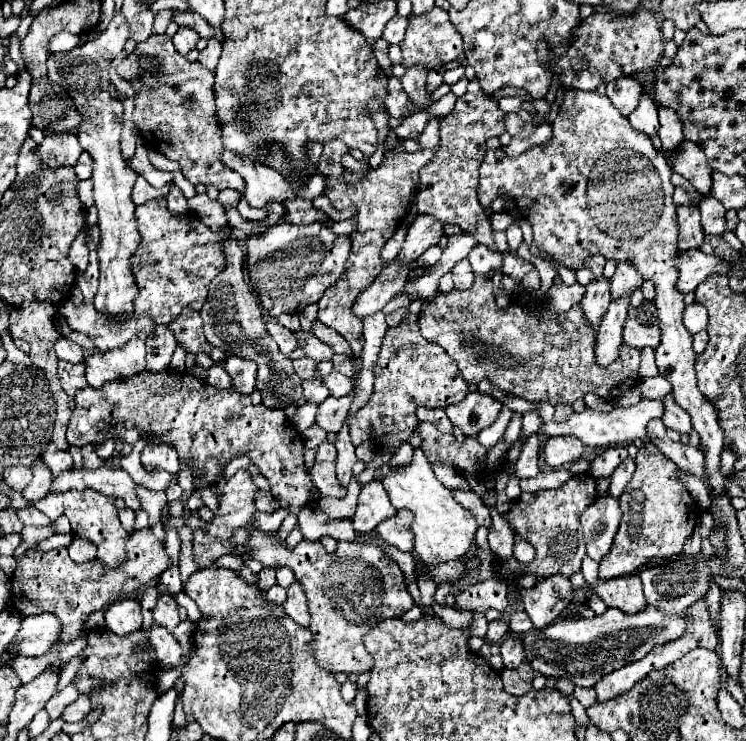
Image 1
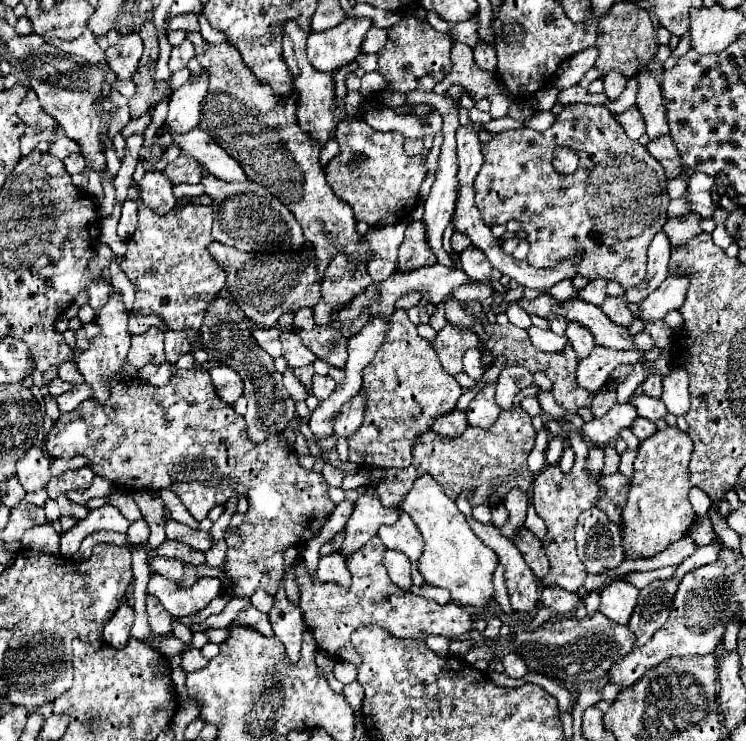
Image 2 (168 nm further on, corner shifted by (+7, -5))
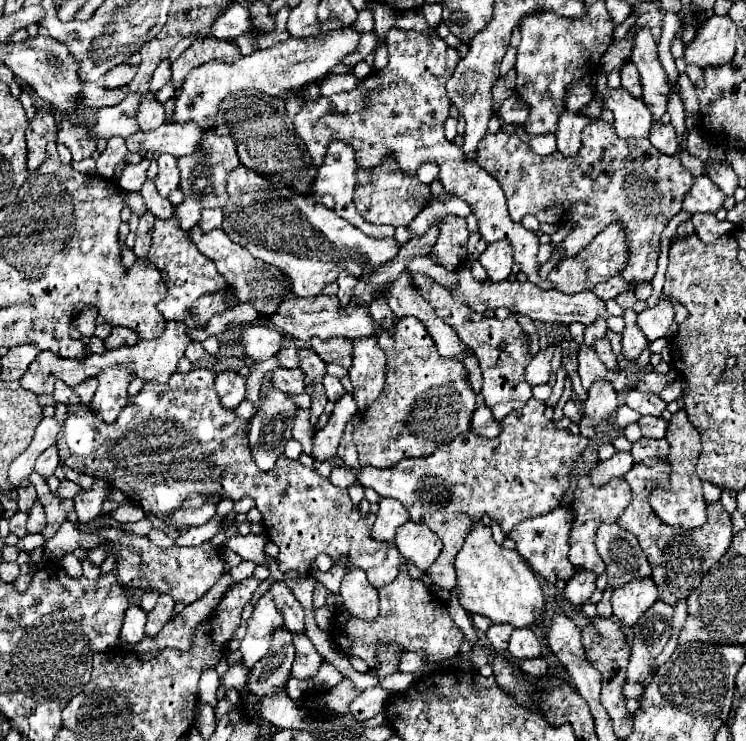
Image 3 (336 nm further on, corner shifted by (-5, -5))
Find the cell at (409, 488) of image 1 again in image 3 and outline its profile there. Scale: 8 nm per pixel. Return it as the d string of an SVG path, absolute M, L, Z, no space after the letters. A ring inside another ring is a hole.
M472 521L472 529L468 531L462 547L456 553L454 559L456 569L456 587L460 605L470 611L484 617L490 617L492 623L510 623L514 627L532 627L534 625L534 611L544 611L544 595L540 589L540 583L534 575L534 571L526 565L526 561L512 549L504 549L492 539L490 525L484 525L482 521Z

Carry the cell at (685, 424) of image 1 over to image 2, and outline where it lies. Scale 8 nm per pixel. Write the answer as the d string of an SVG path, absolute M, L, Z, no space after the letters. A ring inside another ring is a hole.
M644 393L640 395L632 395L630 403L636 407L638 415L644 417L644 419L650 419L650 421L656 421L656 419L664 419L664 415L668 413L664 403L660 399L654 399L654 397L648 397Z

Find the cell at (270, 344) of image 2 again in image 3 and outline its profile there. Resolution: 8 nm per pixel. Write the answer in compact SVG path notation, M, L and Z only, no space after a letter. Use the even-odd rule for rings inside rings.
M250 327L240 337L240 345L244 355L252 357L254 361L264 361L274 357L280 351L284 335L272 327Z

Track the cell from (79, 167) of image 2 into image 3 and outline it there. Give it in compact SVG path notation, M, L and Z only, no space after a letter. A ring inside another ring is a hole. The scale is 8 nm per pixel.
M62 121L58 125L58 143L64 143L74 161L82 161L88 157L94 157L96 143L88 141L90 131L84 125L74 125L70 121Z

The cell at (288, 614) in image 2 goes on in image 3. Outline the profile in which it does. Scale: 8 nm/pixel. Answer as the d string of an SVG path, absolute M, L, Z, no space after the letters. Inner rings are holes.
M292 633L292 639L294 639L294 649L296 649L292 675L298 679L314 677L322 665L320 653L314 649L312 641L304 633Z

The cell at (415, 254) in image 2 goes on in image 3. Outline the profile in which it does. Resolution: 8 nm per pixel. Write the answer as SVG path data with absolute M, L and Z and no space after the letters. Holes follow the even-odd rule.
M446 215L440 219L440 237L436 239L436 245L432 245L430 255L438 265L446 267L448 271L456 271L466 259L466 243L466 219L458 215Z

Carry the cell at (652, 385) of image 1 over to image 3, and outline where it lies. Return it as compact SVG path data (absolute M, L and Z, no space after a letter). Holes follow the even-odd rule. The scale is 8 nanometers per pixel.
M672 381L672 383L668 383L668 385L664 387L664 391L660 391L660 397L662 397L666 403L676 401L680 395L682 395L682 385L680 385L680 381Z

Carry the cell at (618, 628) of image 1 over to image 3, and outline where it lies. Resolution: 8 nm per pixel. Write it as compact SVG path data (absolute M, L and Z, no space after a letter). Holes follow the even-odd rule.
M524 627L524 629L514 629L508 651L516 659L532 659L532 657L542 657L544 645L532 629Z

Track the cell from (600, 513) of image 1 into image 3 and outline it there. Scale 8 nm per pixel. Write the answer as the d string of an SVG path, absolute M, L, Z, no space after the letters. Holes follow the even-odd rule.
M604 523L596 531L596 549L606 565L608 587L616 589L638 577L650 577L650 565L636 537L616 523Z

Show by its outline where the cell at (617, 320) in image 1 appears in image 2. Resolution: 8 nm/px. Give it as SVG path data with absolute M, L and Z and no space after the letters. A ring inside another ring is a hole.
M596 347L586 359L578 363L576 369L576 381L580 387L598 393L604 383L608 381L610 373L620 365L620 363L636 363L640 361L640 353L636 351L614 351L614 349L604 349Z

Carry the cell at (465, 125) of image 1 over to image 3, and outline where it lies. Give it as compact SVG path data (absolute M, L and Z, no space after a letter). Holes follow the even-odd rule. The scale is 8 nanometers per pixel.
M610 225L590 245L586 245L576 257L560 261L548 273L548 281L552 281L552 287L562 291L562 293L590 291L590 289L594 289L594 285L598 285L602 281L608 281L610 277L618 275L618 271L624 269L624 265L626 265L626 255L628 255L628 247L624 243L622 227L620 225Z

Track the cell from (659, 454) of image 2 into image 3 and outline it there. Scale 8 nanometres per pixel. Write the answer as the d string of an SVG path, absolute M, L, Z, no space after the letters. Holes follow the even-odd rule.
M680 409L678 413L672 415L664 439L670 445L670 453L666 457L666 461L670 463L668 487L658 485L650 491L650 507L656 513L656 517L660 517L660 521L664 521L666 525L678 525L688 531L702 527L706 523L706 501L702 497L702 483L696 475L696 461L698 461L702 443L700 443L700 435L696 427L688 421L686 411Z

